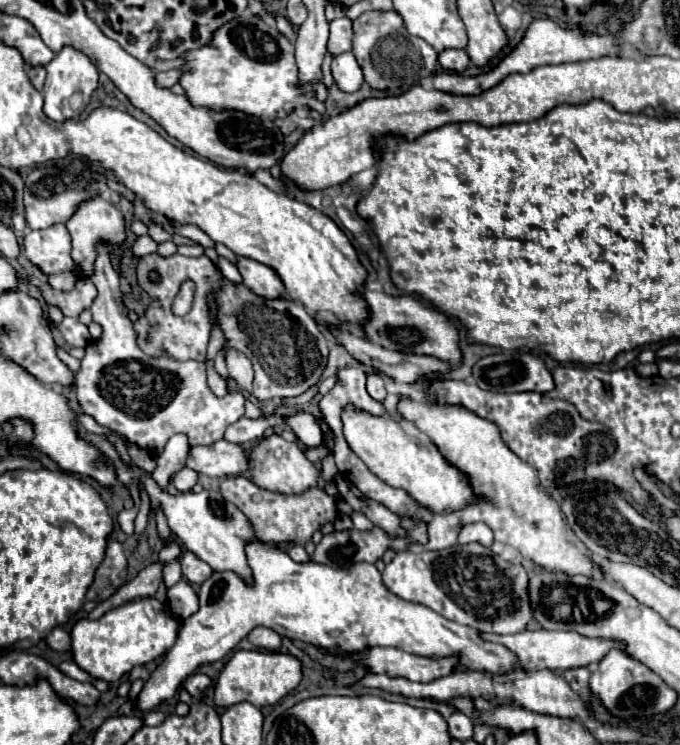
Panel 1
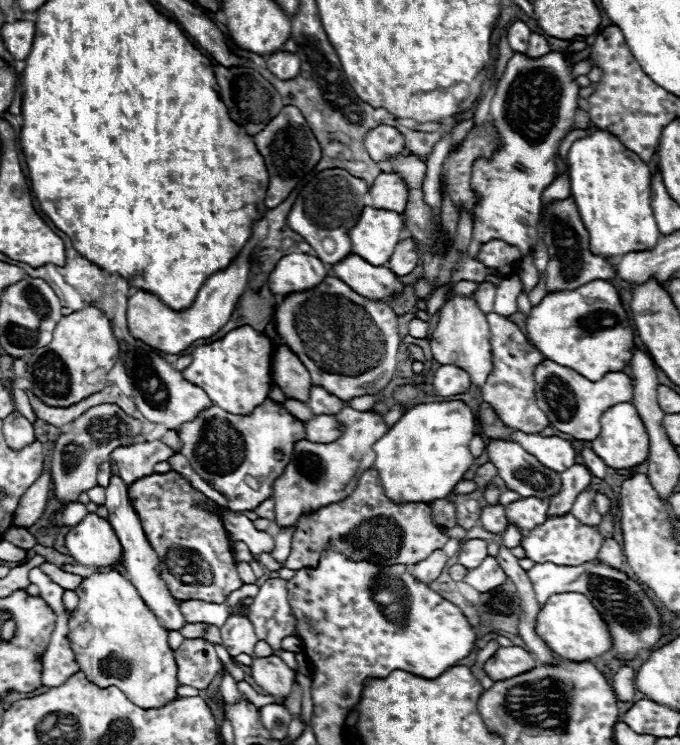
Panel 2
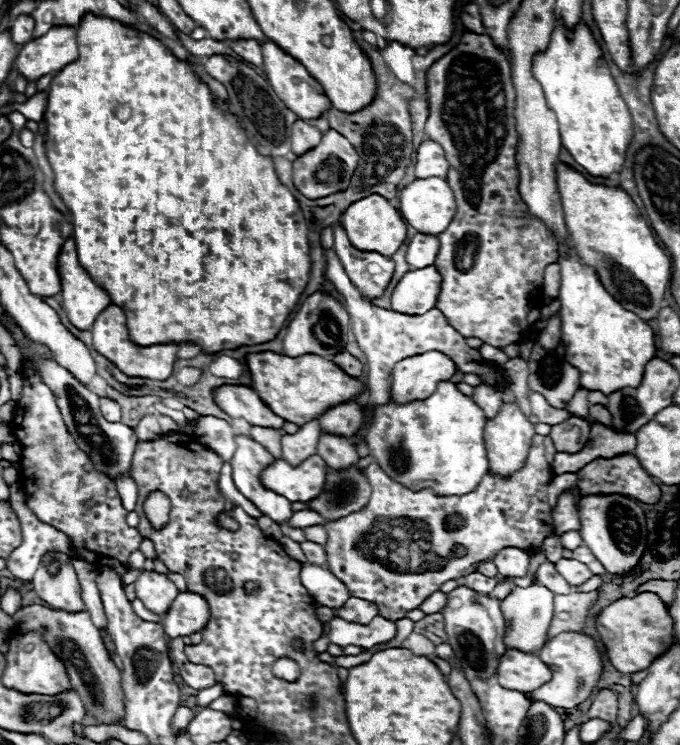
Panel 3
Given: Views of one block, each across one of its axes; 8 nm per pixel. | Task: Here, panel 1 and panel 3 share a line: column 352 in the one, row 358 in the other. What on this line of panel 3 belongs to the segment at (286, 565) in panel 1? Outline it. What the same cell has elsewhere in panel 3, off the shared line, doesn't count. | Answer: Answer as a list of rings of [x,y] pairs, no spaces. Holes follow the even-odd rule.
[[[568,248],[568,258],[560,258],[560,338],[564,342],[564,358],[580,372],[580,386],[612,394],[620,388],[638,388],[644,366],[656,356],[654,330],[634,312],[624,310],[602,286],[590,266],[582,266]]]

